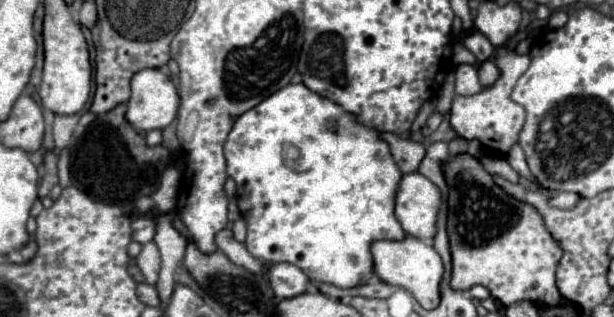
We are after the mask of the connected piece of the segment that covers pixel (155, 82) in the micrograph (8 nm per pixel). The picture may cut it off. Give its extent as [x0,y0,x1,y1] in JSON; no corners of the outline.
[126,70,178,130]

